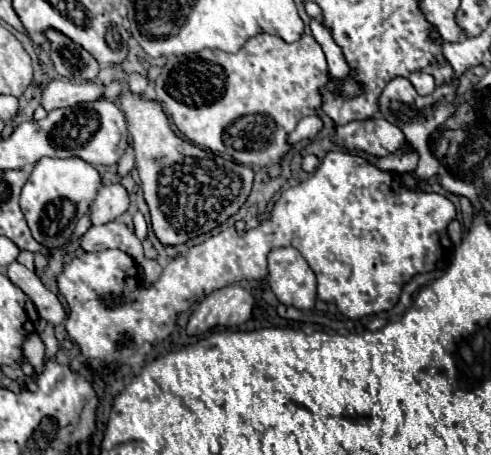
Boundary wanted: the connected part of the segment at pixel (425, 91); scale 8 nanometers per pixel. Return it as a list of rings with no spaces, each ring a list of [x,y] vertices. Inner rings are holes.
[[[412,72],[408,80],[412,82],[412,86],[416,88],[416,92],[420,96],[428,96],[428,94],[434,92],[434,78],[426,72]]]

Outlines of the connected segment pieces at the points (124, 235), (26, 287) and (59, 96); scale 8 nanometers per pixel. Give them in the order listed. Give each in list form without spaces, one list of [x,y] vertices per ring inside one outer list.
[[[106,222],[106,224],[100,224],[100,226],[90,226],[90,230],[82,238],[82,248],[86,252],[118,248],[118,250],[128,252],[136,262],[144,260],[140,240],[122,222]]]
[[[14,264],[14,268],[8,266],[8,278],[34,300],[40,318],[44,318],[52,326],[62,324],[64,318],[66,318],[66,312],[64,312],[64,306],[62,306],[60,298],[54,296],[42,284],[36,284],[36,280],[22,280],[22,266],[20,268],[16,268],[16,266],[18,264]]]
[[[54,78],[44,88],[42,98],[40,98],[40,106],[46,112],[50,112],[54,108],[66,108],[66,106],[98,100],[102,96],[102,92],[104,92],[104,88],[98,86],[96,82],[76,84],[76,82],[68,82],[62,78]]]

